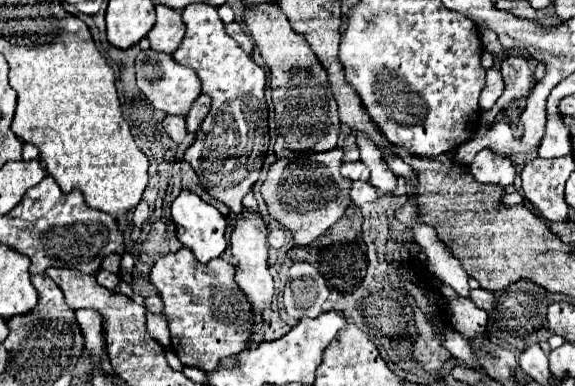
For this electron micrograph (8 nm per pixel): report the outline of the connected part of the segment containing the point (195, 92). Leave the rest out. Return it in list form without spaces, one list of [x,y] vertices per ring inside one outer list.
[[[152,48],[140,50],[136,54],[136,84],[152,102],[152,106],[166,114],[186,116],[192,102],[200,96],[198,74],[192,68],[178,64],[172,56],[166,56],[166,52],[154,52]]]

